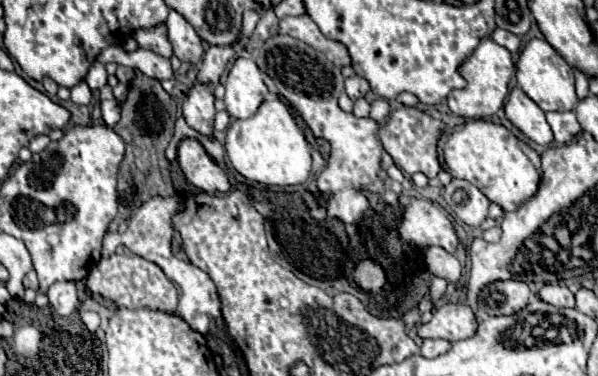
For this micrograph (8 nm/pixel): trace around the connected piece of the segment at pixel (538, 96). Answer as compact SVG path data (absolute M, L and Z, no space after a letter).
M534 38L528 46L520 52L520 60L516 64L516 78L518 86L544 110L544 112L560 112L572 110L576 104L576 90L574 90L574 74L572 68L566 68L566 60L544 40Z

